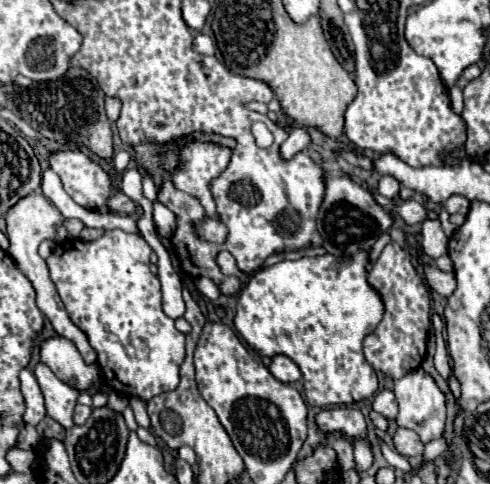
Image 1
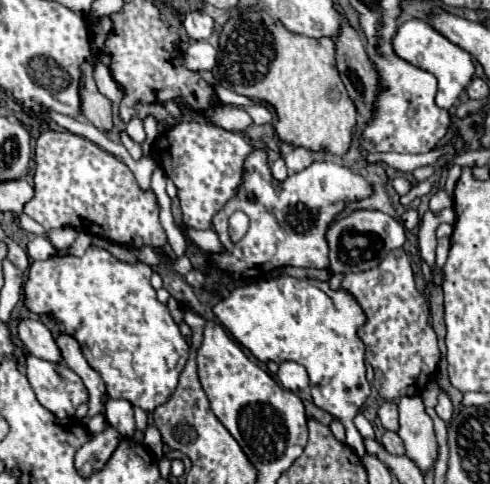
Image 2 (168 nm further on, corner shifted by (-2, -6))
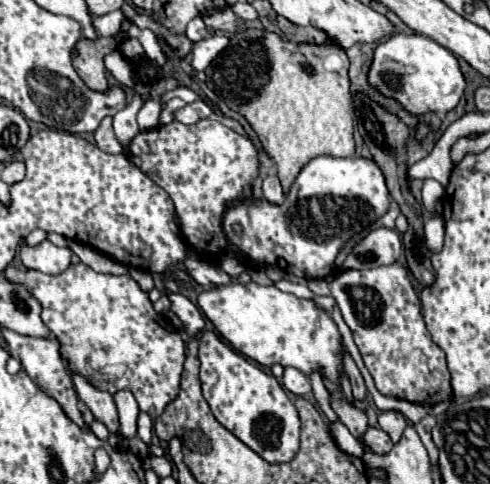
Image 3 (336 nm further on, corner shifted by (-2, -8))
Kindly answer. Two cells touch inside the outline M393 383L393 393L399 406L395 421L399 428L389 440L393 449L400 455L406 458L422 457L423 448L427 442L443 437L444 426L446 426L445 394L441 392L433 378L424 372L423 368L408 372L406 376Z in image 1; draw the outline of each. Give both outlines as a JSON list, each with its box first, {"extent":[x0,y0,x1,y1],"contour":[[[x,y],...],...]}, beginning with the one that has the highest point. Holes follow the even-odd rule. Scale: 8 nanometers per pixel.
[{"extent":[393,368,446,445],"contour":[[[417,368],[393,383],[393,393],[399,406],[395,421],[399,428],[416,432],[424,445],[443,437],[446,426],[445,394],[441,392],[433,378],[424,372],[423,368]]]},{"extent":[389,428,424,458],"contour":[[[398,428],[394,432],[394,436],[389,439],[393,449],[399,452],[400,455],[410,458],[411,456],[422,457],[424,443],[420,441],[416,432],[407,428]]]}]

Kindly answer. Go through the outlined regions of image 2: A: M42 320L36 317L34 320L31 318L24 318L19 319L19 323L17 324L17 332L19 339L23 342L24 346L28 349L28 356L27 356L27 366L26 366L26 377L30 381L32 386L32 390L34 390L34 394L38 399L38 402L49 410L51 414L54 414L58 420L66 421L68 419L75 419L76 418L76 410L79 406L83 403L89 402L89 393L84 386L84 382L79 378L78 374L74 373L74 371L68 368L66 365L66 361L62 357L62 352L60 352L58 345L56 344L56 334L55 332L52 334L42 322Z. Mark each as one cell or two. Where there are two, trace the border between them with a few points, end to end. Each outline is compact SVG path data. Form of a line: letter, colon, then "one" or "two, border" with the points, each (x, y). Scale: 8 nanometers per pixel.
A: two, border (28, 354), (53, 363), (65, 365)

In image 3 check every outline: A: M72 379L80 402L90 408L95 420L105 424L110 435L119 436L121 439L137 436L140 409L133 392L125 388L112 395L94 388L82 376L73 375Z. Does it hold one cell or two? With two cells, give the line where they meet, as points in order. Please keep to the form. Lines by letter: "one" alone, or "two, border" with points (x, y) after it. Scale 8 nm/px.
A: two, border (113, 395), (118, 414), (119, 435)

